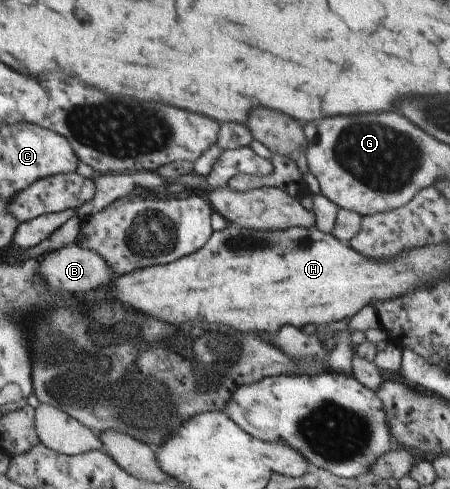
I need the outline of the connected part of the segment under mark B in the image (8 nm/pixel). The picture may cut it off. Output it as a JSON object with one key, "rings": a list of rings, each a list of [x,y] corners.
{"rings":[[[77,244],[45,253],[42,262],[38,263],[37,275],[43,278],[46,286],[51,286],[61,292],[75,292],[75,294],[85,294],[89,290],[107,288],[113,282],[113,278],[116,278],[107,262],[99,254]]]}

